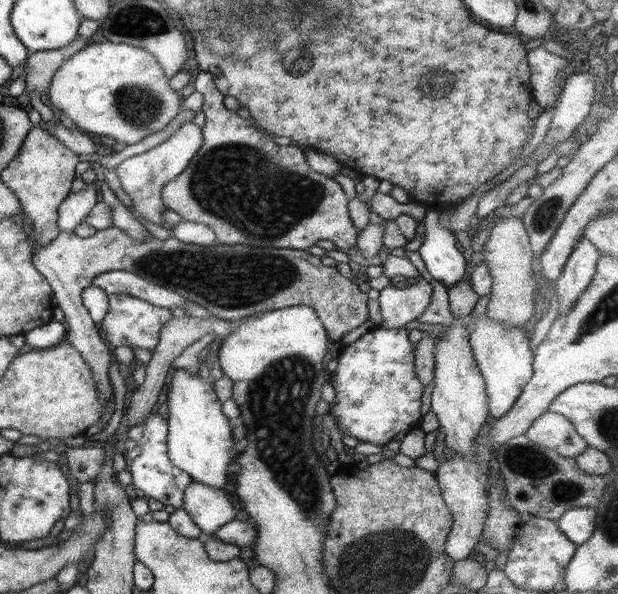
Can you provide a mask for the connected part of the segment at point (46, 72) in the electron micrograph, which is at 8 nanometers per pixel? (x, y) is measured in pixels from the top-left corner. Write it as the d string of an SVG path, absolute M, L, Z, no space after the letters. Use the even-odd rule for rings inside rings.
M77 35L71 40L71 43L59 49L30 53L26 61L28 68L25 91L28 93L29 91L48 93L48 87L57 68L61 67L66 59L75 55L81 48L87 47L91 42L90 38Z

